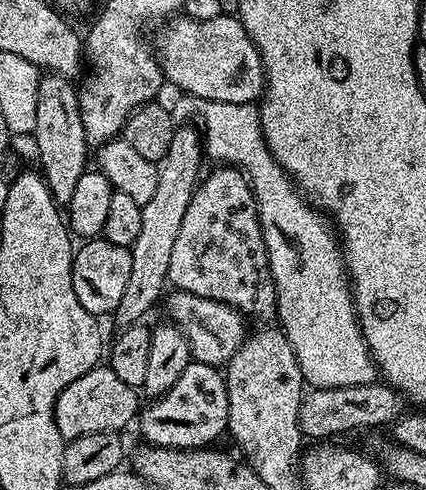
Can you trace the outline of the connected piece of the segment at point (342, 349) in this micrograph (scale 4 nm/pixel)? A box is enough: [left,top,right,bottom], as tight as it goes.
[184,101,377,390]

